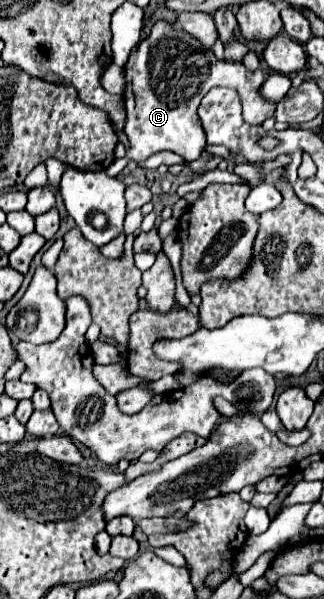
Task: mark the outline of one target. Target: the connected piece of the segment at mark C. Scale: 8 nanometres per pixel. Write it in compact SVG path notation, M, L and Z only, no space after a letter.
M164 21L154 23L152 33L144 41L140 41L138 47L130 53L130 59L128 59L128 63L124 67L124 73L126 73L126 81L128 81L126 91L124 91L124 103L126 103L126 113L128 113L128 121L126 121L124 131L126 131L126 135L130 139L130 151L128 151L128 155L125 157L115 159L112 165L106 169L106 172L111 177L116 177L130 160L144 161L150 155L154 155L158 151L164 151L164 149L182 155L188 163L198 159L204 153L204 149L206 149L206 133L202 133L202 129L200 129L200 119L198 119L196 109L200 105L200 99L214 85L224 85L224 87L230 87L230 89L238 91L240 101L242 101L244 119L250 125L262 125L262 121L272 117L274 109L276 109L272 103L264 101L258 95L258 87L266 79L262 69L252 73L242 63L220 61L220 59L214 57L214 53L208 47L200 45L200 41L192 39L188 33L178 31L176 27L172 27L170 23L164 23Z

